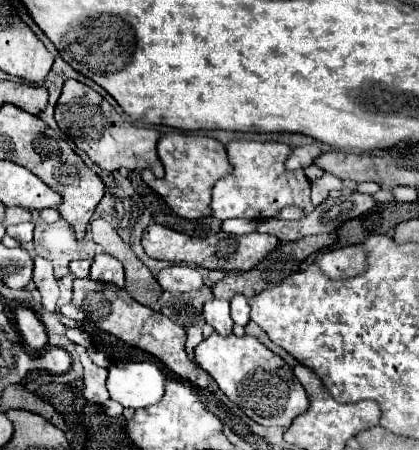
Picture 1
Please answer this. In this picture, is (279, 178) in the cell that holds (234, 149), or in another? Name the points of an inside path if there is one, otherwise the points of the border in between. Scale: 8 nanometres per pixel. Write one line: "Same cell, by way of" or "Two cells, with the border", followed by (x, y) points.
Same cell, by way of (260, 183), (278, 183)

